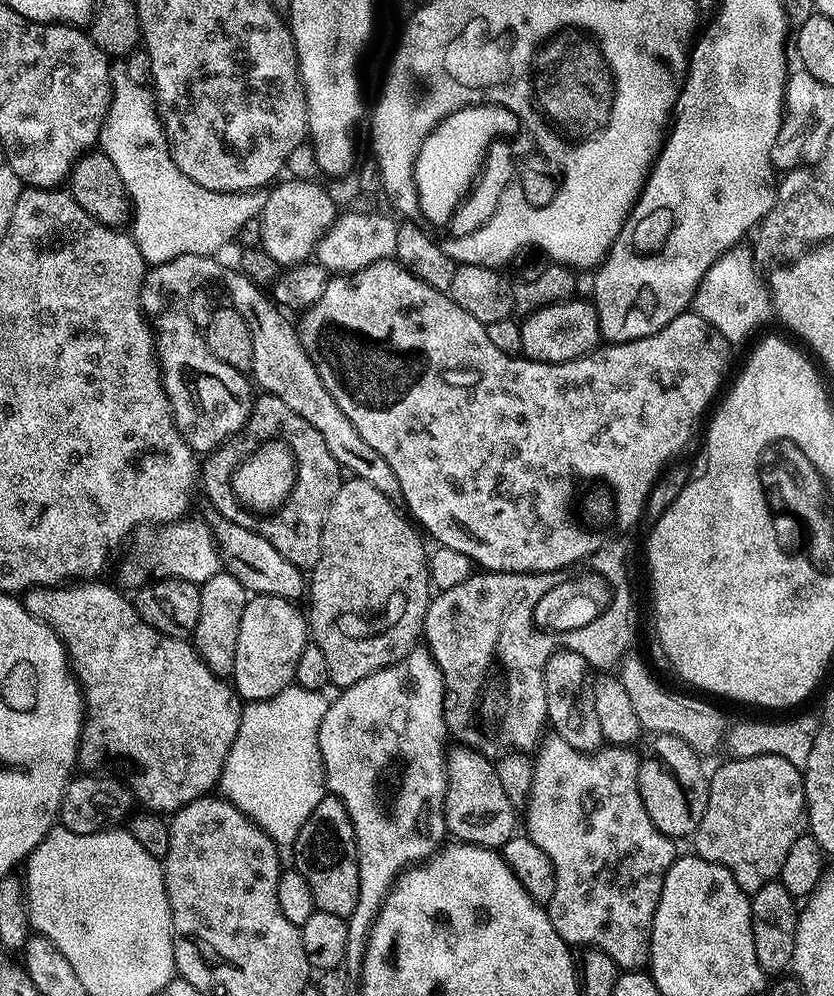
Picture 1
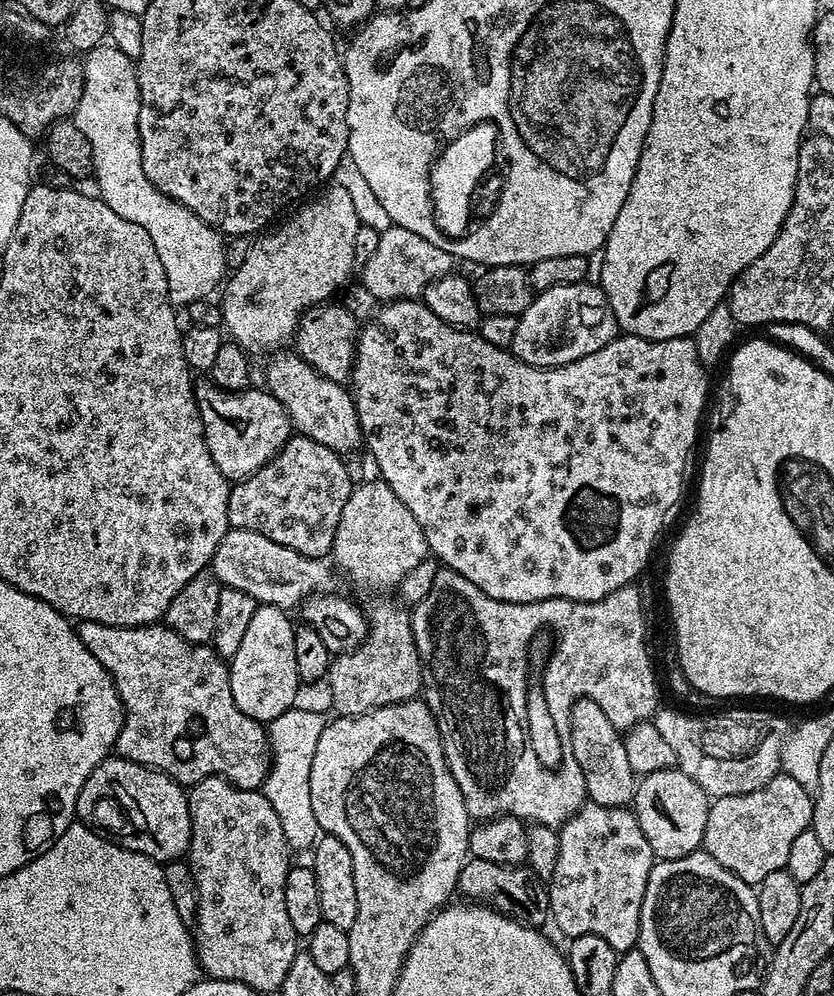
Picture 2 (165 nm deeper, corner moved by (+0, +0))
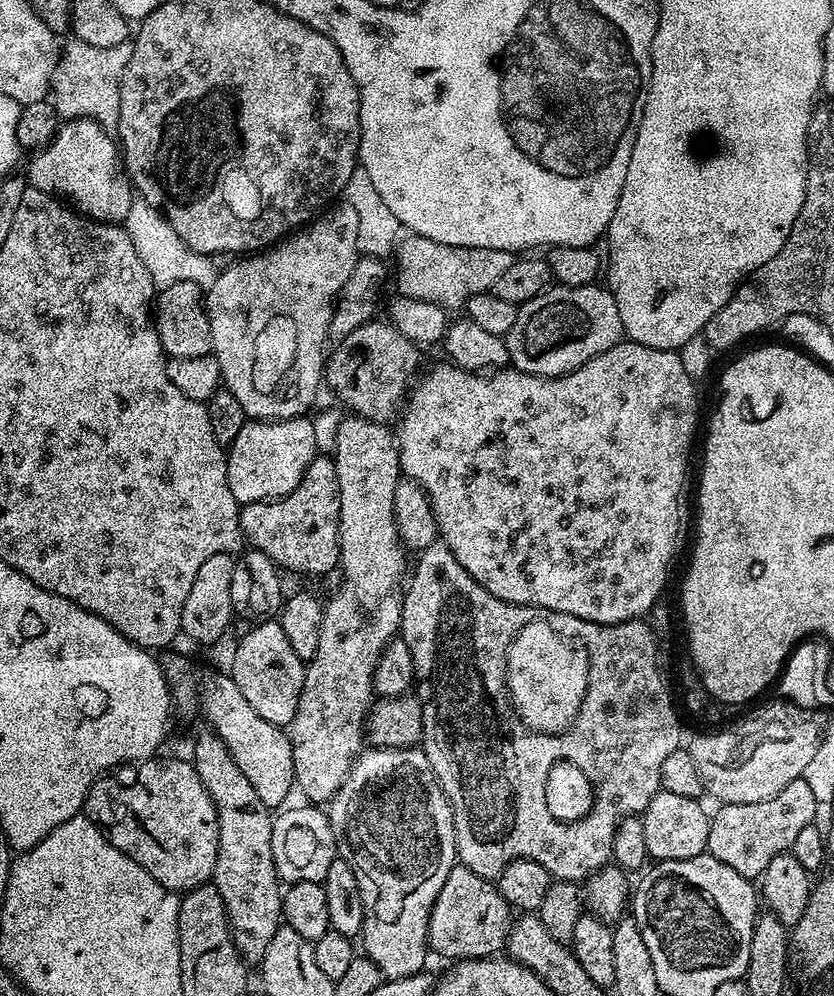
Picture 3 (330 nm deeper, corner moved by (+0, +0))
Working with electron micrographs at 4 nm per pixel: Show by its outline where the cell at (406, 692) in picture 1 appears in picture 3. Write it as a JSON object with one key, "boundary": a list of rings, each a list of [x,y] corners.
{"boundary":[[[375,746],[367,749],[369,752],[361,751],[348,769],[348,777],[342,782],[342,786],[334,794],[334,798],[328,801],[326,811],[330,826],[333,827],[334,838],[337,842],[339,859],[350,862],[354,870],[354,878],[358,878],[358,890],[364,907],[364,921],[360,936],[364,940],[363,955],[368,956],[378,966],[381,977],[388,980],[406,978],[421,971],[425,967],[424,959],[430,956],[428,946],[428,923],[434,902],[438,898],[438,890],[442,890],[442,882],[446,882],[446,874],[450,874],[452,868],[457,867],[458,857],[456,855],[456,843],[454,842],[454,818],[452,807],[448,805],[446,794],[441,790],[438,778],[426,758],[423,747],[413,746],[410,748],[378,748]]]}

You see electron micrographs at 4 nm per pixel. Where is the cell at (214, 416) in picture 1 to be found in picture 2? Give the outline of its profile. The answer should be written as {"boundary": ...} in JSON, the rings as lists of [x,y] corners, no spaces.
{"boundary":[[[197,383],[196,401],[204,427],[206,450],[214,458],[214,466],[222,470],[229,482],[239,482],[255,474],[266,462],[274,459],[293,435],[294,429],[282,402],[267,390],[259,392],[249,386],[243,392],[227,392],[217,384]]]}

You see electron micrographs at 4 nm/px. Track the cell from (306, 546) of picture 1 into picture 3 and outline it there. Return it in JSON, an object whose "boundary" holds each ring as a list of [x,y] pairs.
{"boundary":[[[317,454],[310,462],[310,466],[306,470],[306,474],[302,478],[302,482],[298,482],[298,486],[294,486],[294,490],[290,490],[290,494],[279,497],[274,500],[259,500],[253,504],[243,505],[240,509],[240,531],[245,541],[249,540],[251,547],[257,552],[264,552],[271,560],[281,569],[290,568],[294,572],[306,572],[312,576],[324,575],[326,572],[337,571],[340,562],[340,535],[338,534],[338,522],[340,521],[340,495],[338,494],[338,470],[336,469],[335,459],[331,455]]]}

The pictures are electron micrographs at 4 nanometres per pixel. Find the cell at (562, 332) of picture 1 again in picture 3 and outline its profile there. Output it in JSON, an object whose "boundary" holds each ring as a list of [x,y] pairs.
{"boundary":[[[549,286],[517,307],[514,326],[510,326],[506,343],[511,367],[517,372],[565,376],[590,362],[590,358],[610,350],[610,346],[621,343],[623,336],[622,318],[607,287]]]}

